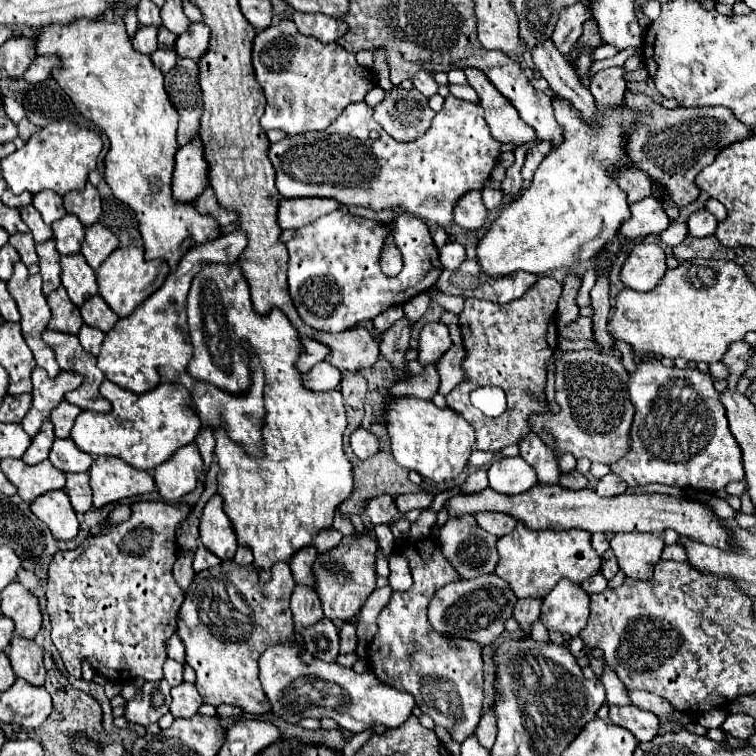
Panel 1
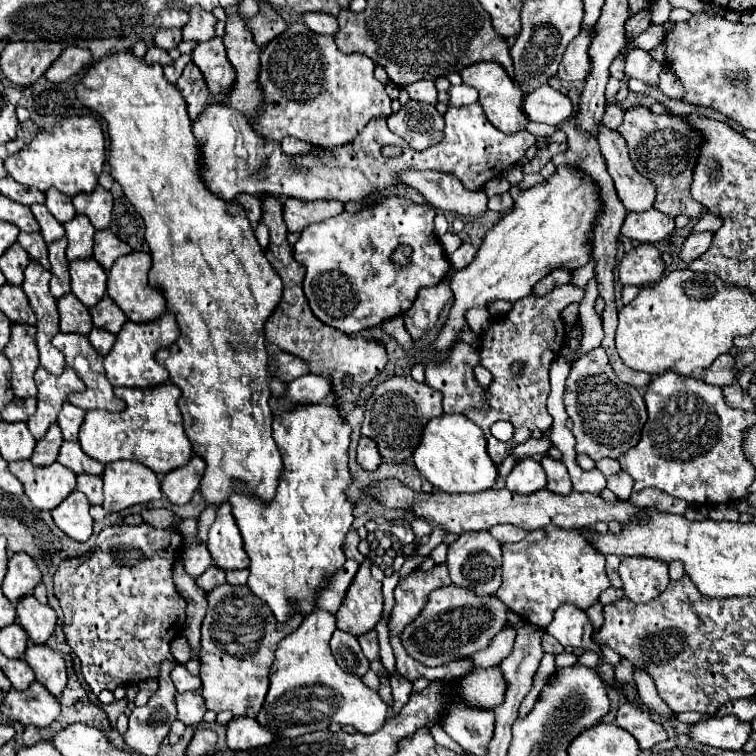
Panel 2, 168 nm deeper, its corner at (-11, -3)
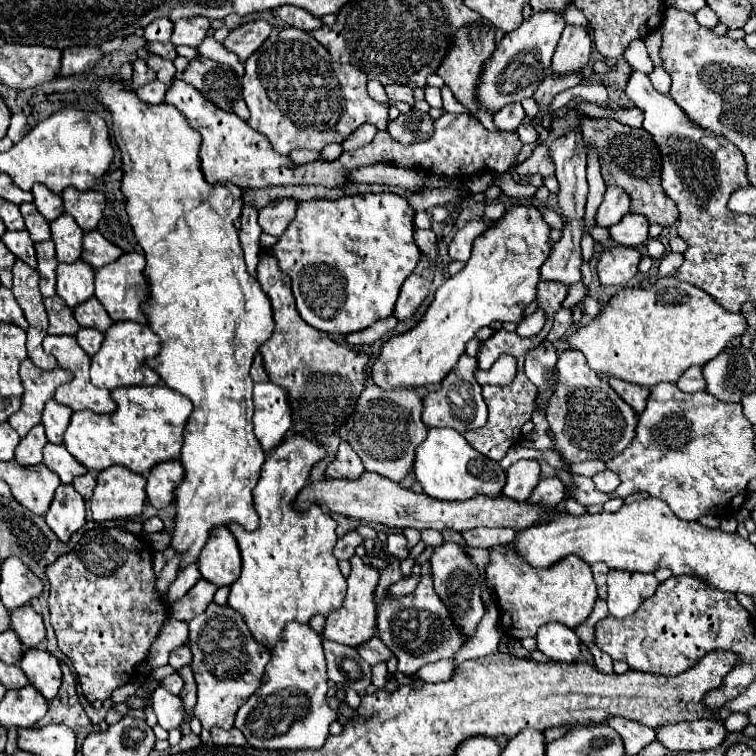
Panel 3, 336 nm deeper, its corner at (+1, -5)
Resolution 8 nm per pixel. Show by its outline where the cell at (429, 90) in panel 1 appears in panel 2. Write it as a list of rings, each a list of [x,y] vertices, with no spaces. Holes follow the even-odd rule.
[[[420,80],[416,84],[410,84],[404,88],[410,96],[410,100],[420,100],[420,102],[430,102],[436,104],[436,86],[432,80]]]

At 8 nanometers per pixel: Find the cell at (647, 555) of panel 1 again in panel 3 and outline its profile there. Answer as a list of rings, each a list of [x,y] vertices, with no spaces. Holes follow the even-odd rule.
[[[610,570],[608,572],[608,610],[616,618],[626,618],[654,594],[658,580],[654,574]]]

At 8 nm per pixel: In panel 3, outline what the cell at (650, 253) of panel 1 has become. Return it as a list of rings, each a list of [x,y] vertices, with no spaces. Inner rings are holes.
[[[614,246],[602,252],[598,262],[598,278],[602,286],[620,286],[638,274],[640,252],[636,248]]]

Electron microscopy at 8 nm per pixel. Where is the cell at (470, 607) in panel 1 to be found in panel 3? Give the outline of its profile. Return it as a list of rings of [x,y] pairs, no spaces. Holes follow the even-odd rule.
[[[422,570],[422,574],[424,574],[424,582],[420,582],[414,594],[398,600],[386,596],[386,602],[378,606],[378,618],[376,618],[378,636],[398,658],[398,670],[406,676],[414,674],[424,664],[438,662],[442,658],[454,658],[464,644],[464,634],[454,624],[450,610],[436,596],[432,588],[430,570]]]

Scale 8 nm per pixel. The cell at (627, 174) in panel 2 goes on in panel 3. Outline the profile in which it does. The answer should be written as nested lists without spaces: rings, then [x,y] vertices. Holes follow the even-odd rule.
[[[608,186],[604,200],[598,208],[596,222],[598,226],[610,228],[612,224],[620,222],[630,212],[630,196],[620,186]]]

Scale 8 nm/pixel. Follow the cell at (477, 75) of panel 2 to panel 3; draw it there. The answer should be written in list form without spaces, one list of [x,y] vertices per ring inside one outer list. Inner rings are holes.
[[[486,20],[476,24],[476,26],[468,26],[464,30],[456,32],[456,42],[452,46],[452,54],[448,54],[448,58],[444,58],[438,76],[446,82],[446,86],[452,90],[454,98],[464,104],[470,112],[480,110],[480,102],[476,98],[476,86],[480,84],[480,74],[484,70],[484,64],[492,58],[494,54],[494,26],[490,26]]]

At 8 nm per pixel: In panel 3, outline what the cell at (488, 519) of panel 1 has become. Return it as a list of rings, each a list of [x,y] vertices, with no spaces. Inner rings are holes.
[[[474,528],[462,532],[464,540],[472,548],[492,548],[498,544],[510,544],[516,538],[512,528]]]

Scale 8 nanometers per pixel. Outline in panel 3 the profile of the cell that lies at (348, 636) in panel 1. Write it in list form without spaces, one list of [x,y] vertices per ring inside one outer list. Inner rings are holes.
[[[378,636],[370,638],[366,644],[358,646],[356,650],[358,650],[358,654],[360,654],[368,664],[372,664],[372,666],[378,664],[378,662],[386,662],[386,660],[392,656],[392,652],[384,646],[384,642],[382,642]]]

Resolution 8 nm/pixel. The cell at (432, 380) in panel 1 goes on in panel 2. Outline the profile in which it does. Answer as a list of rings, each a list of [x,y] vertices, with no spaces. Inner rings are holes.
[[[402,374],[402,376],[392,376],[390,380],[380,382],[374,392],[370,394],[370,398],[366,400],[366,410],[364,410],[364,424],[362,424],[362,436],[376,440],[378,452],[384,460],[390,462],[408,462],[416,450],[416,446],[420,444],[424,426],[432,420],[442,416],[442,394],[436,392],[434,388],[430,388],[428,384],[418,384],[410,374]]]

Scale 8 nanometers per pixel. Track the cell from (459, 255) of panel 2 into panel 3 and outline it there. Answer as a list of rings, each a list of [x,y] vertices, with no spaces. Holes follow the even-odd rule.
[[[474,220],[474,222],[468,222],[462,230],[458,230],[456,238],[450,242],[450,260],[466,262],[470,258],[474,238],[480,236],[486,228],[488,224],[484,220]]]

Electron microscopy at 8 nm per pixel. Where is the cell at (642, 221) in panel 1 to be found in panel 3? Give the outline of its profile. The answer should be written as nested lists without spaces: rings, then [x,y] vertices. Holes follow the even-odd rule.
[[[626,214],[618,224],[610,226],[610,236],[622,246],[640,246],[650,240],[650,222],[640,214]]]

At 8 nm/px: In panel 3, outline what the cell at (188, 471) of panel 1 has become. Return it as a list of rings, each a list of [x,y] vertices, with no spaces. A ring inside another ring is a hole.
[[[180,460],[174,462],[162,462],[160,466],[154,466],[148,474],[146,494],[154,508],[164,508],[172,504],[174,490],[184,480],[184,466]]]

